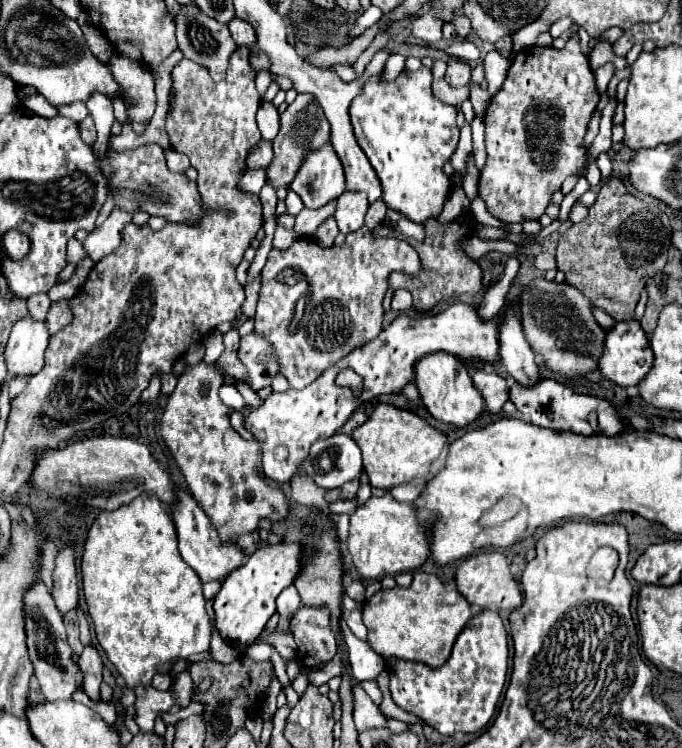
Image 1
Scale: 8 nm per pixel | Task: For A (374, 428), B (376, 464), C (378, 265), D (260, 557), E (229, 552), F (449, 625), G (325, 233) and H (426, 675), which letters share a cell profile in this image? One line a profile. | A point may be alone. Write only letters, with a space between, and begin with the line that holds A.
A B
C
D
E
F
G
H

